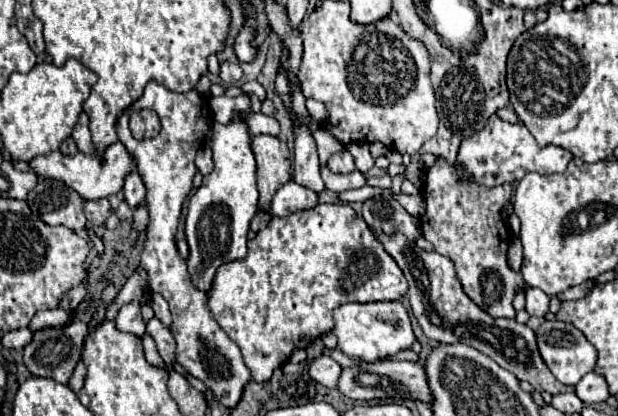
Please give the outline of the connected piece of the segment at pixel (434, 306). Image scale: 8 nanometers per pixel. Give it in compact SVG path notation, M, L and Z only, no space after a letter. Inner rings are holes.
M373 230L379 244L391 254L391 258L397 262L401 272L405 274L409 282L409 302L411 310L423 328L425 336L443 342L443 344L467 344L489 358L493 358L501 368L513 372L519 380L527 380L537 392L547 390L551 394L573 390L569 386L563 386L545 366L545 362L539 356L535 332L527 328L525 324L519 324L517 320L509 318L491 318L483 308L479 308L465 292L461 282L455 274L455 264L437 252L425 252L415 242L407 240L405 234L383 234L379 230Z

